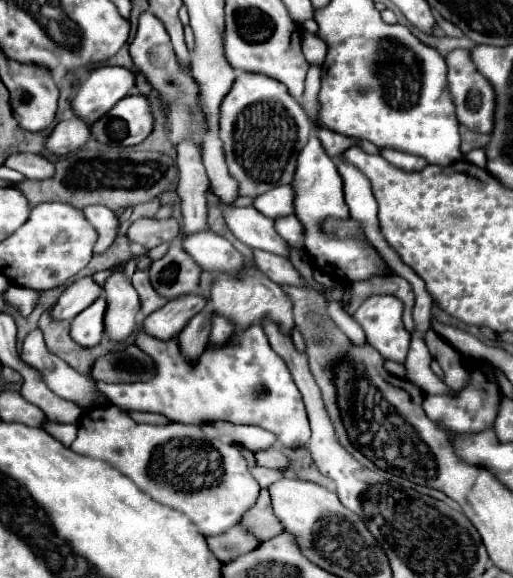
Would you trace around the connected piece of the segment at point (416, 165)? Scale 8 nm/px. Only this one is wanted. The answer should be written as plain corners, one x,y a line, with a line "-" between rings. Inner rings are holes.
381,149
381,157
389,159
389,163
393,163
395,167
399,167
403,171
421,171
427,165
427,161
423,157
395,151
395,149

